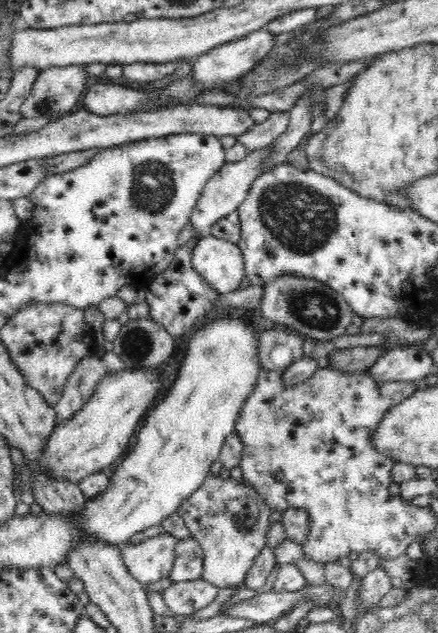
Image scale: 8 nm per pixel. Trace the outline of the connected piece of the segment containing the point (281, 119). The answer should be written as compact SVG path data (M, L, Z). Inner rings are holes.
M276 111L261 122L255 123L249 131L240 134L237 141L243 144L247 152L255 152L259 148L267 148L274 140L277 140L289 124L289 112Z

